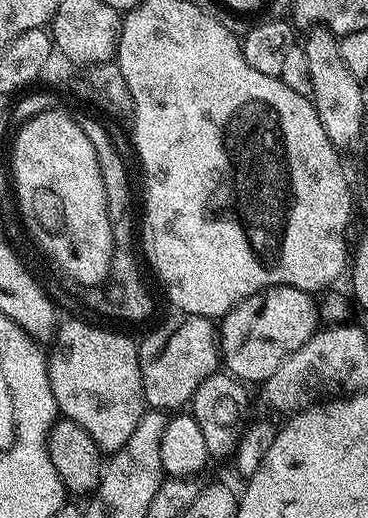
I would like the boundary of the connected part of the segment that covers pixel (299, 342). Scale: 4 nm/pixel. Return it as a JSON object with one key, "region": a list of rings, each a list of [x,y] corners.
{"region":[[[276,284],[245,298],[221,320],[221,360],[226,371],[240,382],[265,382],[321,327],[316,297],[293,286]]]}

